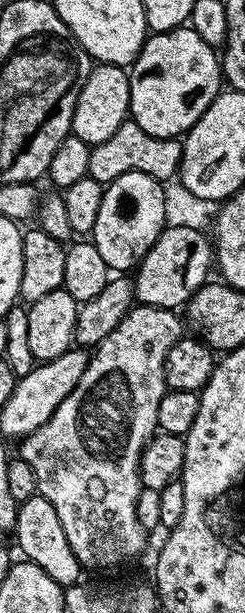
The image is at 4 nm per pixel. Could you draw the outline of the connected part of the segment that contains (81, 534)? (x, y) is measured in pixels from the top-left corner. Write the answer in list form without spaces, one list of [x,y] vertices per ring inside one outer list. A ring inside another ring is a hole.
[[[134,305],[129,313],[123,316],[121,323],[96,345],[95,353],[97,355],[94,353],[90,357],[89,366],[83,372],[79,384],[75,384],[75,388],[65,397],[63,404],[59,404],[59,408],[55,408],[55,412],[47,420],[47,424],[43,424],[26,438],[20,439],[19,446],[21,446],[21,450],[19,450],[19,456],[23,460],[27,460],[27,464],[31,464],[31,468],[35,472],[37,493],[50,502],[59,512],[59,524],[63,524],[63,532],[67,535],[67,544],[71,544],[71,552],[75,552],[79,564],[86,571],[109,570],[112,566],[121,566],[128,558],[135,557],[145,546],[147,532],[139,524],[139,516],[137,515],[137,501],[143,489],[139,464],[141,463],[141,453],[145,451],[146,444],[149,443],[149,439],[153,437],[158,429],[159,400],[163,400],[167,389],[165,385],[165,361],[167,360],[167,352],[183,336],[181,322],[183,326],[182,315],[177,310],[164,310],[158,306]]]

